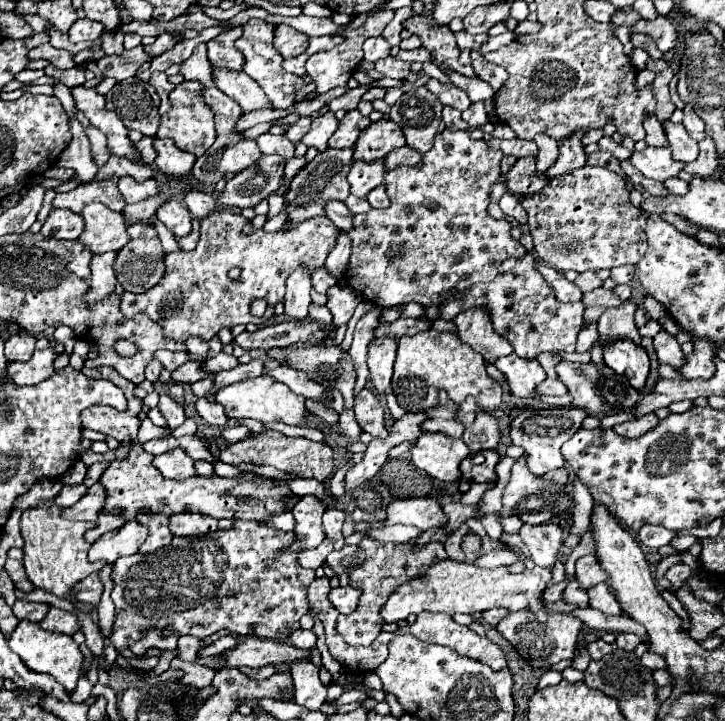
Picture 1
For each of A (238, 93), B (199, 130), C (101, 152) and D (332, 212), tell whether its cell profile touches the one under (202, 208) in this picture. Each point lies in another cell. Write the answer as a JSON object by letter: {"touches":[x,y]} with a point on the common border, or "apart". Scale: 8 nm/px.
{"A":"apart","B":"apart","C":"apart","D":"apart"}

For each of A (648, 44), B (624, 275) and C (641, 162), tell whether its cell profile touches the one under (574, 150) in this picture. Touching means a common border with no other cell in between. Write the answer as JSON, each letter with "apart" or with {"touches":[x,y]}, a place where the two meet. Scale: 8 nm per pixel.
{"A":"apart","B":"apart","C":"apart"}

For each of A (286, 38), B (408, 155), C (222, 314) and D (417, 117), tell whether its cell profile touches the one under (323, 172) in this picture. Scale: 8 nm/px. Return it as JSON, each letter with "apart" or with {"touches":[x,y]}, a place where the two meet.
{"A":"apart","B":"apart","C":{"touches":[305,220]},"D":"apart"}

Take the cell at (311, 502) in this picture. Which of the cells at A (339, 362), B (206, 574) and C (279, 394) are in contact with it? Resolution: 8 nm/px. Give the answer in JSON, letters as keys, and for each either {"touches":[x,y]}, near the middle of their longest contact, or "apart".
{"A":"apart","B":{"touches":[293,543]},"C":"apart"}

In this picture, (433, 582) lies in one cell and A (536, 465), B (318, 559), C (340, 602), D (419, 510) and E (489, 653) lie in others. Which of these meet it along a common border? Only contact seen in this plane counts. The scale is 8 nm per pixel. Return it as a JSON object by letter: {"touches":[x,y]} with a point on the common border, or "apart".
{"A":"apart","B":"apart","C":"apart","D":"apart","E":{"touches":[435,612]}}

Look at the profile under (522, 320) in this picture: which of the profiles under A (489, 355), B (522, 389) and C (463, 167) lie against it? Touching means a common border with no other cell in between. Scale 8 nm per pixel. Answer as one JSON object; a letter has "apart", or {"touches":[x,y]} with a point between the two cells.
{"A":{"touches":[490,320]},"B":{"touches":[523,357]},"C":{"touches":[479,282]}}

